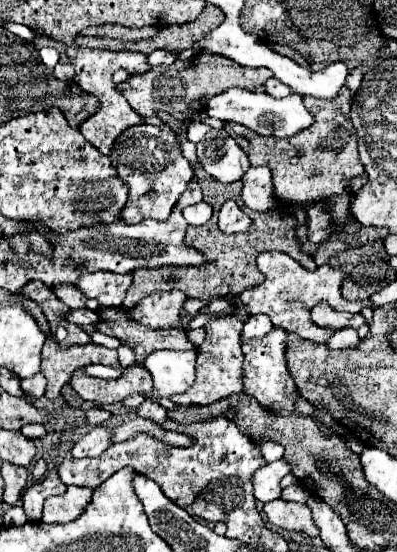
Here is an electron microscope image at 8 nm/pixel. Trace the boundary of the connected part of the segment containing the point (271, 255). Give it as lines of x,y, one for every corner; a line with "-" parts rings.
262,252
258,254
258,268
266,276
266,280
254,288
248,288
240,294
236,304
248,306
250,314
266,314
270,316
274,328
284,328
286,332
294,332
306,340
325,343
335,331
318,327
310,320
310,308
320,300
326,300
334,310
358,312
362,306
372,306
370,302
350,302
342,296
342,268
338,266
318,266
316,270
302,268
294,258
284,252

